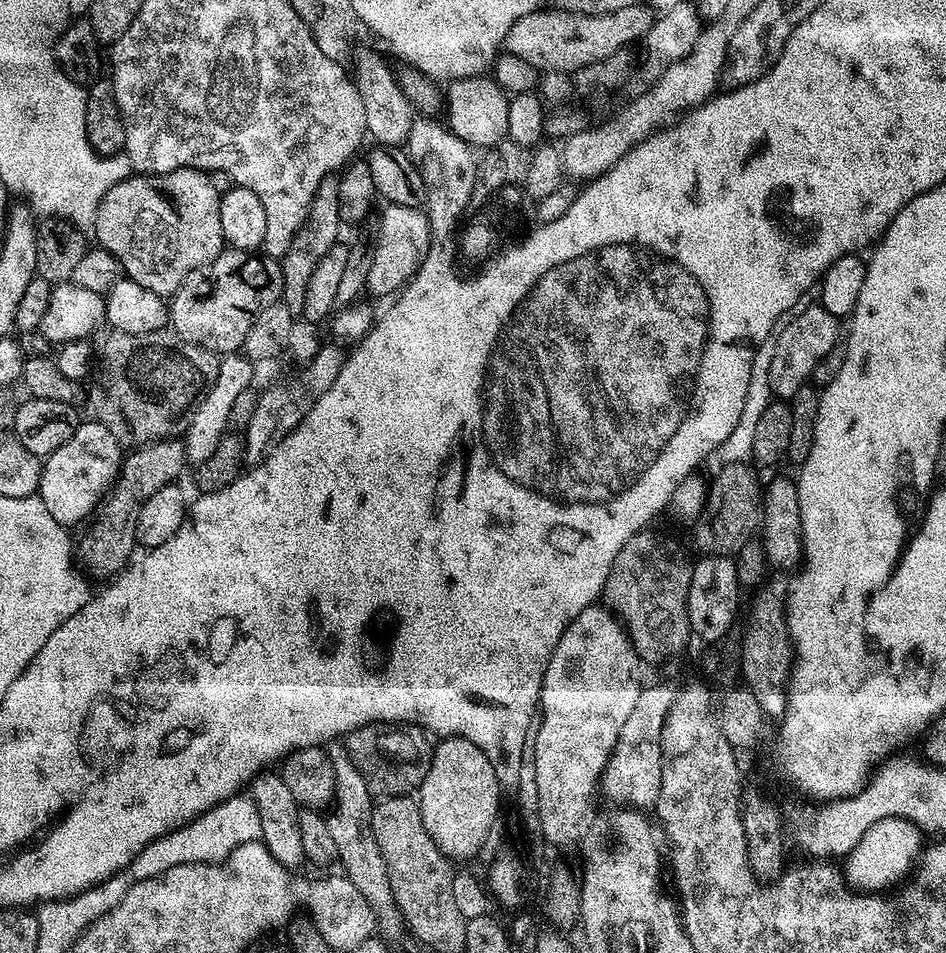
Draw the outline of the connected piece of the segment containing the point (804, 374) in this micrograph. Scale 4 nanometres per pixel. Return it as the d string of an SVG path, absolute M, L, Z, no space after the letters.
M819 306L808 308L805 312L797 311L789 324L783 325L775 337L774 358L770 358L770 390L773 397L788 402L800 388L811 381L814 366L830 354L830 350L837 347L842 336L842 328L838 325L837 317L829 314L826 309Z

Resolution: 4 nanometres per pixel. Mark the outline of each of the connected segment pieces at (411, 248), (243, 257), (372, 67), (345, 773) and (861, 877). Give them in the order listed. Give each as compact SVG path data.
M388 204L384 208L378 222L374 245L371 245L370 248L373 254L373 262L370 266L365 289L368 294L371 293L374 296L388 296L395 291L397 293L407 284L412 276L417 273L421 265L421 258L429 244L429 222L421 209L398 206L397 204Z
M228 248L211 264L191 271L170 302L173 331L191 344L200 345L218 356L237 353L243 347L246 334L255 320L254 302L246 302L246 296L250 294L252 300L260 300L260 296L250 286L246 286L240 276L236 276L236 268L241 268L249 257L249 253Z
M357 47L354 59L350 64L350 76L358 90L358 98L362 98L364 111L364 127L369 137L373 136L380 146L400 146L410 134L414 119L414 107L400 87L396 74L372 48Z
M329 743L326 751L336 770L334 807L327 819L331 837L334 838L337 846L339 863L344 863L343 871L348 879L352 880L354 886L358 886L360 893L368 899L368 904L376 913L377 921L382 928L392 932L402 924L402 917L399 908L396 907L394 894L390 890L390 878L386 874L386 862L382 858L382 850L378 850L378 842L374 838L372 829L374 797L366 786L366 778L362 778L362 774L352 764L348 749L343 743Z
M896 816L870 826L870 830L866 830L866 834L862 834L860 841L843 857L842 879L845 885L860 894L880 894L891 889L888 887L900 879L903 881L917 863L922 852L920 836L921 829Z

